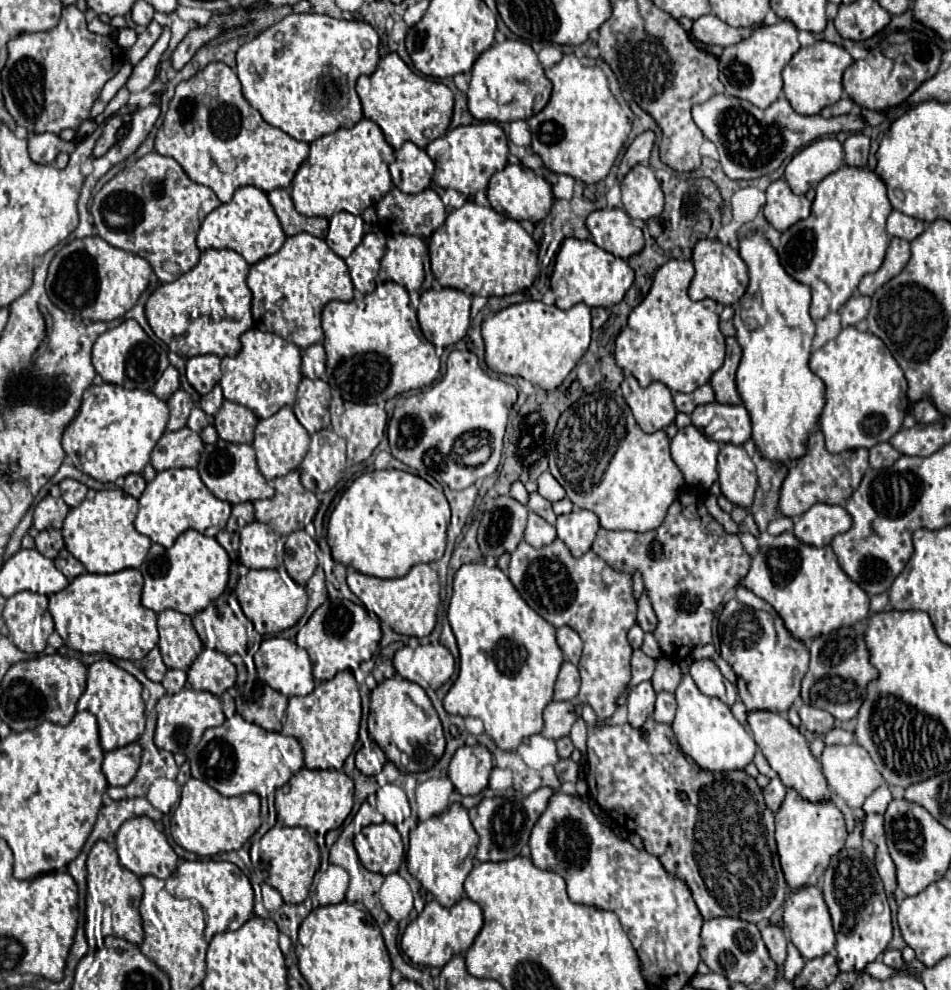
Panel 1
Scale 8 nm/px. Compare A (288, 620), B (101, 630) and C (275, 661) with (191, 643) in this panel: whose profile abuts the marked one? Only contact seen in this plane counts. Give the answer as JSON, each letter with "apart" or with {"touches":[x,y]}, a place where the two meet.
{"A":"apart","B":{"touches":[157,630]},"C":"apart"}

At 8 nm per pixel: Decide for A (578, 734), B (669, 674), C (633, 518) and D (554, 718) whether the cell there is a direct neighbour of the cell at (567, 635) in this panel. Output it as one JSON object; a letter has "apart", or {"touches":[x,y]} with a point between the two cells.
{"A":"apart","B":"apart","C":"apart","D":"apart"}

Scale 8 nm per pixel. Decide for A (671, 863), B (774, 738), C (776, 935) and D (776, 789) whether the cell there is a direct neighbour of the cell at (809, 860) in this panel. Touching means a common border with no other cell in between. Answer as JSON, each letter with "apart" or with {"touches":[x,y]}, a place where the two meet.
{"A":{"touches":[778,854]},"B":{"touches":[806,798]},"C":"apart","D":{"touches":[783,800]}}

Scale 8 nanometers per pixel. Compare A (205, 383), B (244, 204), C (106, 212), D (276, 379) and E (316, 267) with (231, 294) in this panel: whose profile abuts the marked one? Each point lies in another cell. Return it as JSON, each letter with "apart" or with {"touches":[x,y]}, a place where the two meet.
{"A":{"touches":[204,354]},"B":{"touches":[232,249]},"C":{"touches":[184,272]},"D":{"touches":[240,345]},"E":{"touches":[252,297]}}

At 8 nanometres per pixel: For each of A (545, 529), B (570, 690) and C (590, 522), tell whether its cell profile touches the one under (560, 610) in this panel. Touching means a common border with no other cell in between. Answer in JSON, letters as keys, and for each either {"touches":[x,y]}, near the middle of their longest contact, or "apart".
{"A":{"touches":[540,546]},"B":{"touches":[580,682]},"C":{"touches":[569,549]}}

